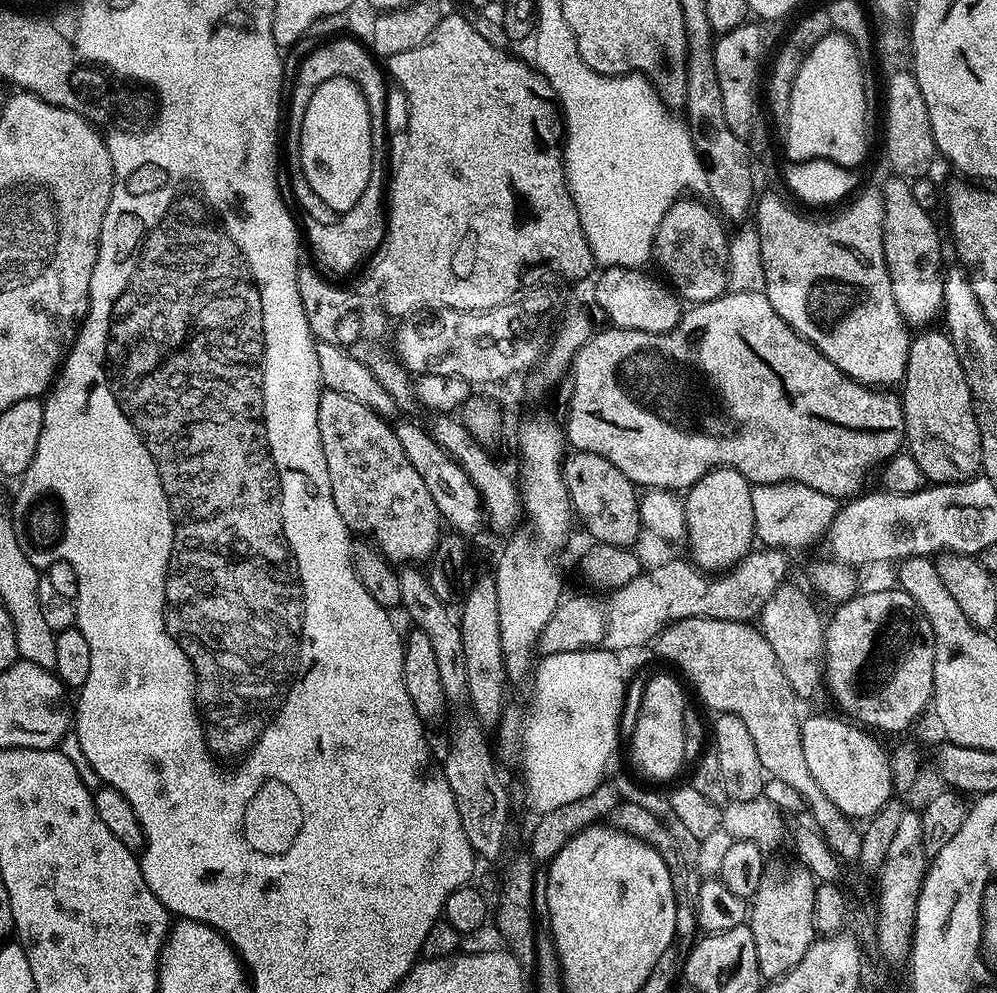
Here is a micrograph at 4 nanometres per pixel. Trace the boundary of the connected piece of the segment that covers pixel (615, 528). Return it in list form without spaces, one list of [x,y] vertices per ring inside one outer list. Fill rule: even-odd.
[[[573,451],[564,458],[564,481],[575,519],[584,523],[593,541],[631,549],[642,533],[637,485],[602,454]]]

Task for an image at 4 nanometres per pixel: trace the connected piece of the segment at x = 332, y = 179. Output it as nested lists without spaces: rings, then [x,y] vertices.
[[[332,76],[314,90],[300,123],[300,172],[320,203],[339,214],[362,198],[371,165],[372,127],[364,91],[353,80]]]

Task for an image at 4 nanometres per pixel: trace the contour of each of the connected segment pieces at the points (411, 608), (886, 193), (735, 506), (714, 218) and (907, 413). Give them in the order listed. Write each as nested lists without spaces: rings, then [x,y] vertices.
[[[406,566],[398,571],[398,582],[402,586],[402,602],[400,603],[400,608],[402,609],[402,612],[405,612],[405,614],[416,623],[413,625],[415,625],[422,634],[426,634],[426,638],[430,638],[430,646],[434,646],[434,658],[438,662],[438,675],[442,677],[442,690],[446,694],[446,702],[450,709],[450,720],[452,716],[452,733],[448,736],[448,753],[445,754],[444,761],[442,761],[444,777],[446,778],[446,782],[450,782],[450,790],[454,790],[454,802],[458,802],[458,818],[462,818],[462,830],[466,830],[466,838],[470,842],[473,851],[478,854],[481,854],[480,852],[484,854],[496,852],[503,846],[504,831],[508,828],[508,788],[504,785],[504,780],[500,777],[499,770],[496,769],[496,760],[492,757],[491,746],[488,745],[489,733],[482,725],[480,725],[479,720],[476,719],[476,712],[472,708],[472,703],[470,702],[470,677],[466,675],[466,650],[462,646],[462,634],[460,633],[459,619],[457,619],[455,615],[451,616],[451,614],[448,613],[448,608],[446,606],[448,604],[445,603],[443,599],[440,599],[438,594],[434,594],[434,590],[430,586],[427,575],[425,575],[423,571],[418,572],[417,570],[417,567]]]
[[[895,174],[889,175],[889,180],[885,182],[884,188],[882,187],[882,195],[884,197],[884,261],[888,267],[888,273],[890,274],[890,282],[892,283],[892,289],[894,290],[894,302],[898,306],[900,316],[904,320],[905,325],[913,326],[912,324],[924,324],[920,326],[928,326],[932,319],[939,317],[944,310],[944,273],[945,269],[940,268],[940,232],[936,229],[936,224],[933,213],[922,210],[922,206],[918,206],[918,201],[915,200],[912,193],[911,183],[907,179],[901,178]]]
[[[714,468],[687,489],[684,500],[686,544],[692,547],[690,560],[697,568],[708,574],[720,574],[748,555],[756,534],[752,489],[747,478],[733,468]]]
[[[677,199],[666,210],[662,222],[656,228],[656,236],[652,239],[652,256],[654,264],[656,260],[657,266],[668,275],[667,283],[685,301],[688,299],[692,304],[705,304],[725,295],[729,287],[730,236],[724,233],[725,225],[721,217],[707,203],[704,205],[700,200],[686,199]]]
[[[924,330],[921,336],[913,335],[908,346],[908,365],[904,367],[904,378],[902,387],[904,387],[904,396],[902,392],[902,404],[904,400],[904,424],[902,423],[902,432],[906,437],[906,452],[914,458],[914,462],[918,462],[918,466],[922,466],[922,474],[925,481],[932,484],[961,484],[967,480],[977,479],[978,473],[981,471],[980,463],[980,431],[978,430],[978,422],[976,421],[976,411],[972,405],[972,391],[966,382],[966,374],[962,370],[962,366],[958,362],[958,354],[954,350],[954,342],[947,331],[928,332],[932,330]]]

